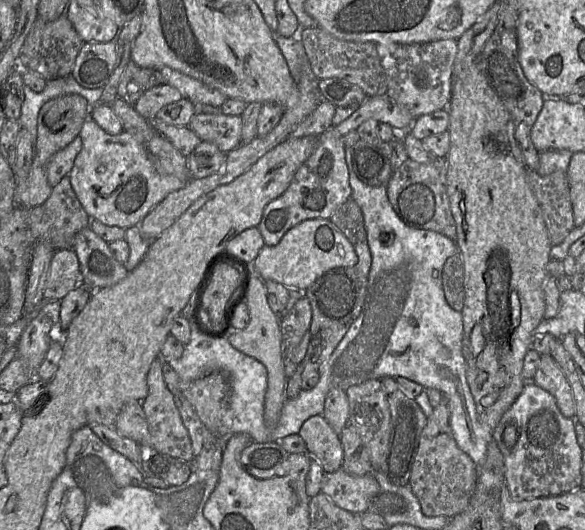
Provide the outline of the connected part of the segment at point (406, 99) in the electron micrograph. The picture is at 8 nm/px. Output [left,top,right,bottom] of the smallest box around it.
[376,39,458,119]

